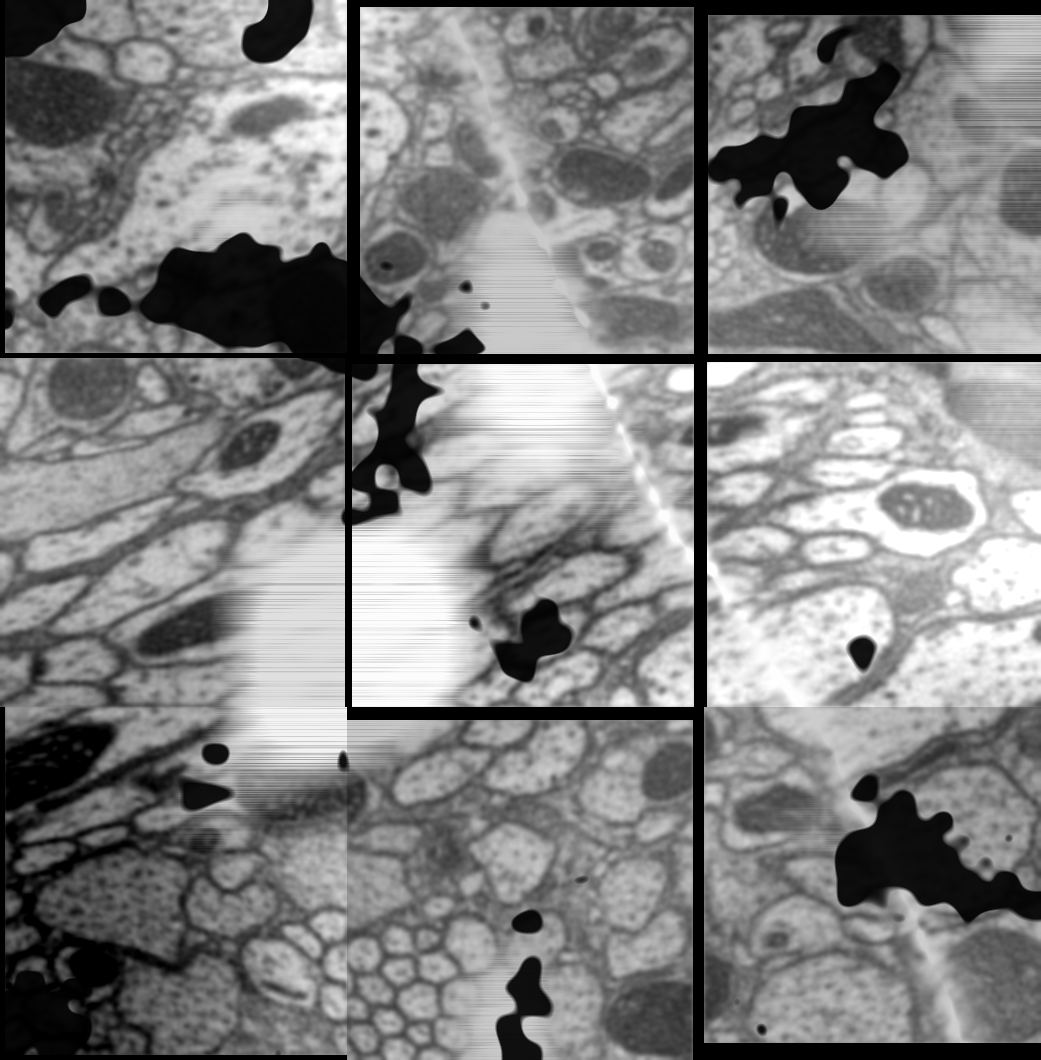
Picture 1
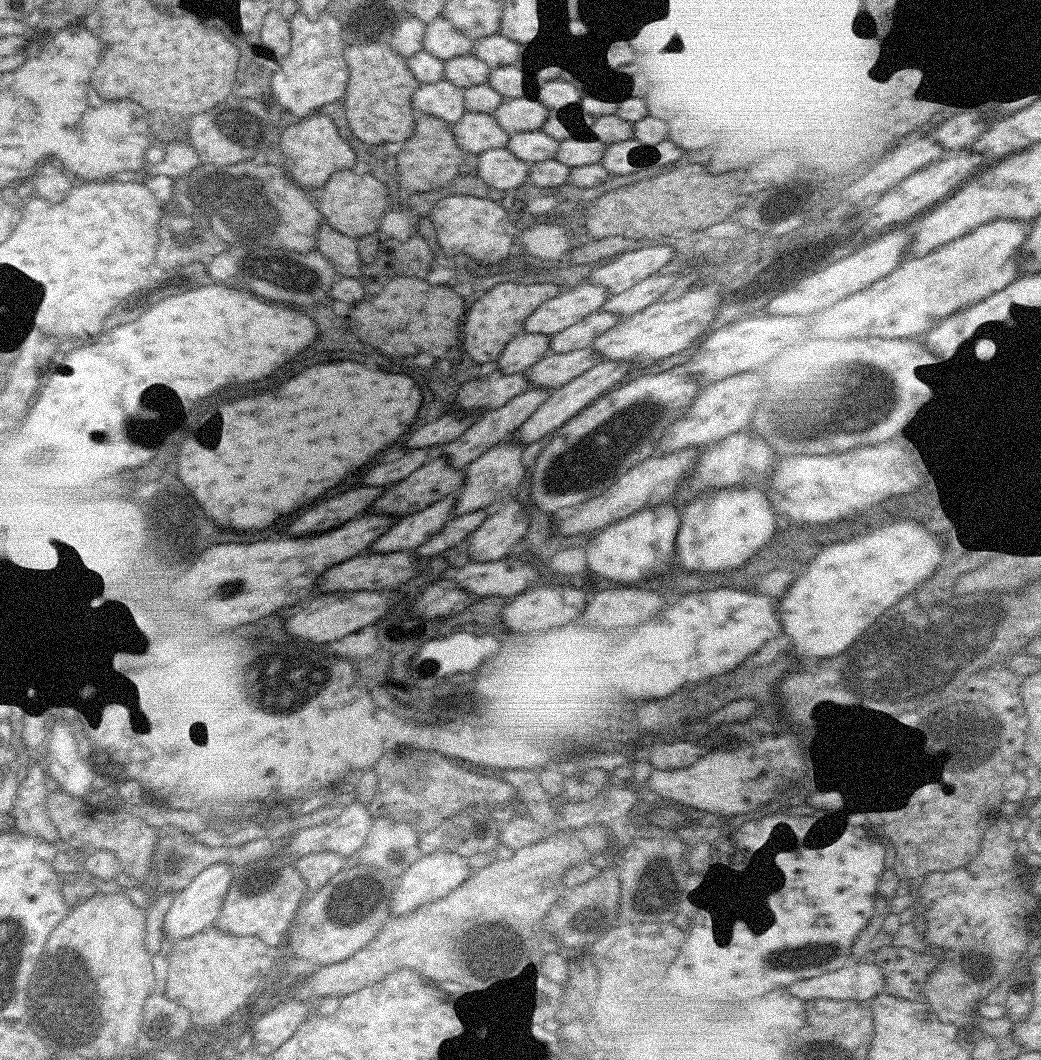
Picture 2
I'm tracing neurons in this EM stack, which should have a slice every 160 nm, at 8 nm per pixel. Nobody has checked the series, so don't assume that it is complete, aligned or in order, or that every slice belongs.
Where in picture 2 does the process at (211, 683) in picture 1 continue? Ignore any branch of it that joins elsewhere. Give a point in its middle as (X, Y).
(919, 293)

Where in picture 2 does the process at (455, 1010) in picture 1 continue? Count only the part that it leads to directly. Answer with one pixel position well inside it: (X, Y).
(522, 114)

